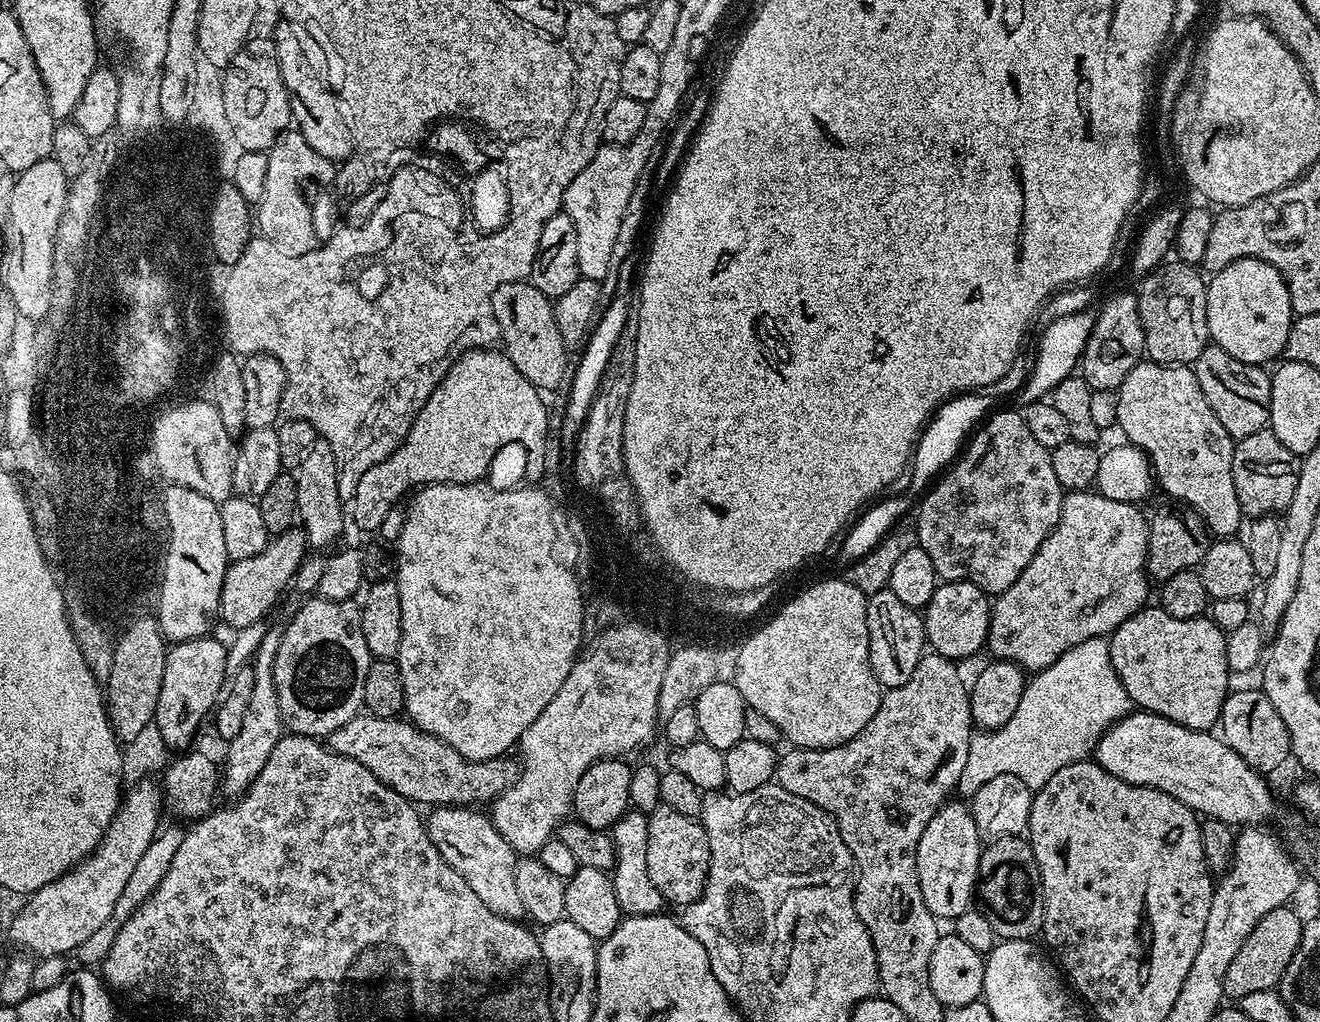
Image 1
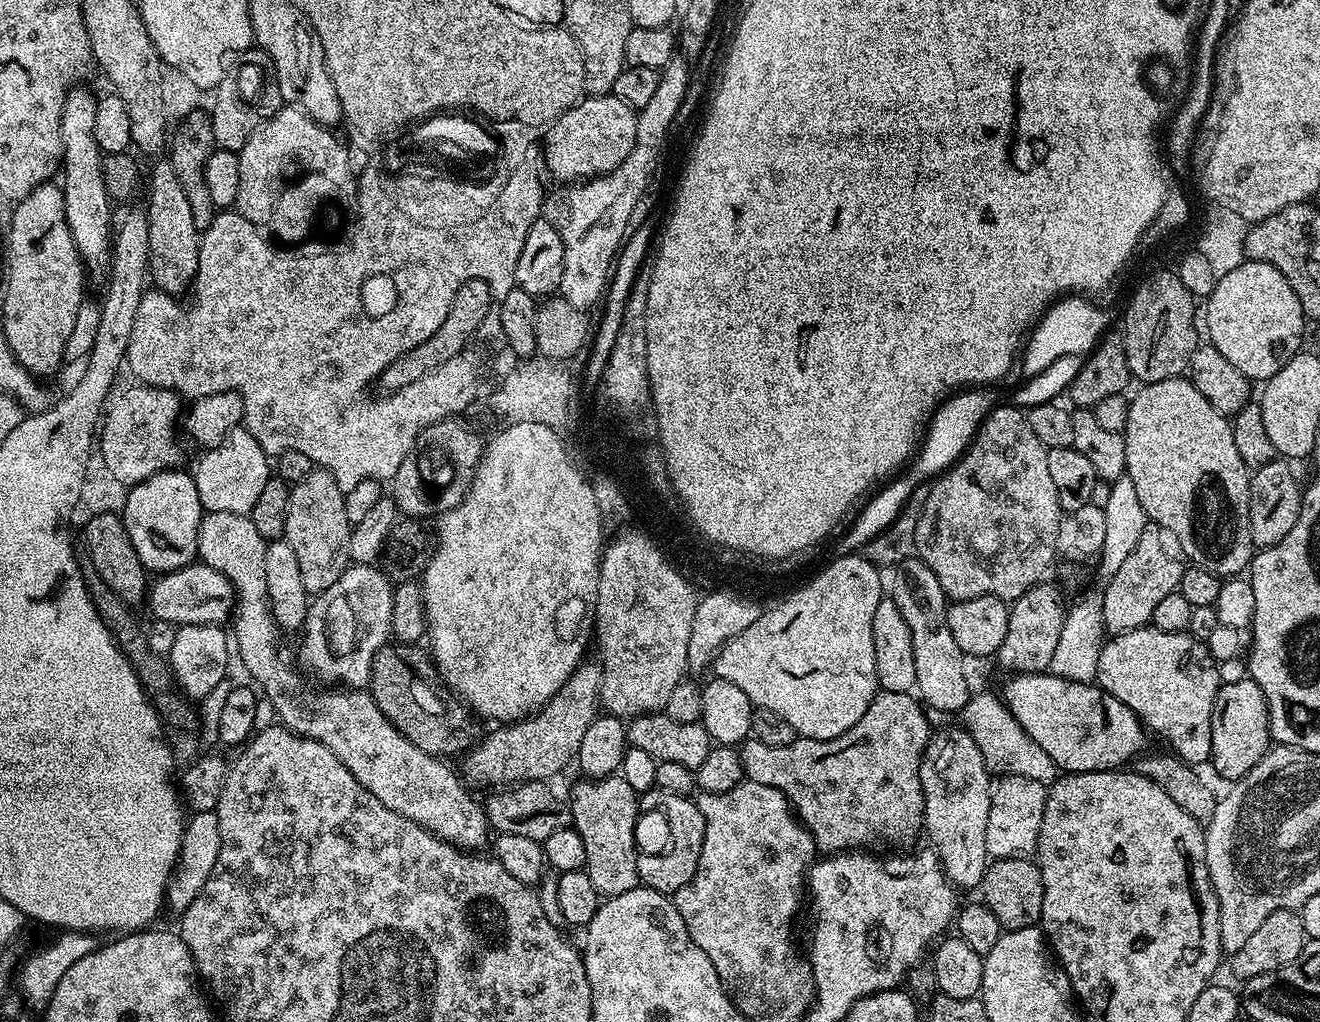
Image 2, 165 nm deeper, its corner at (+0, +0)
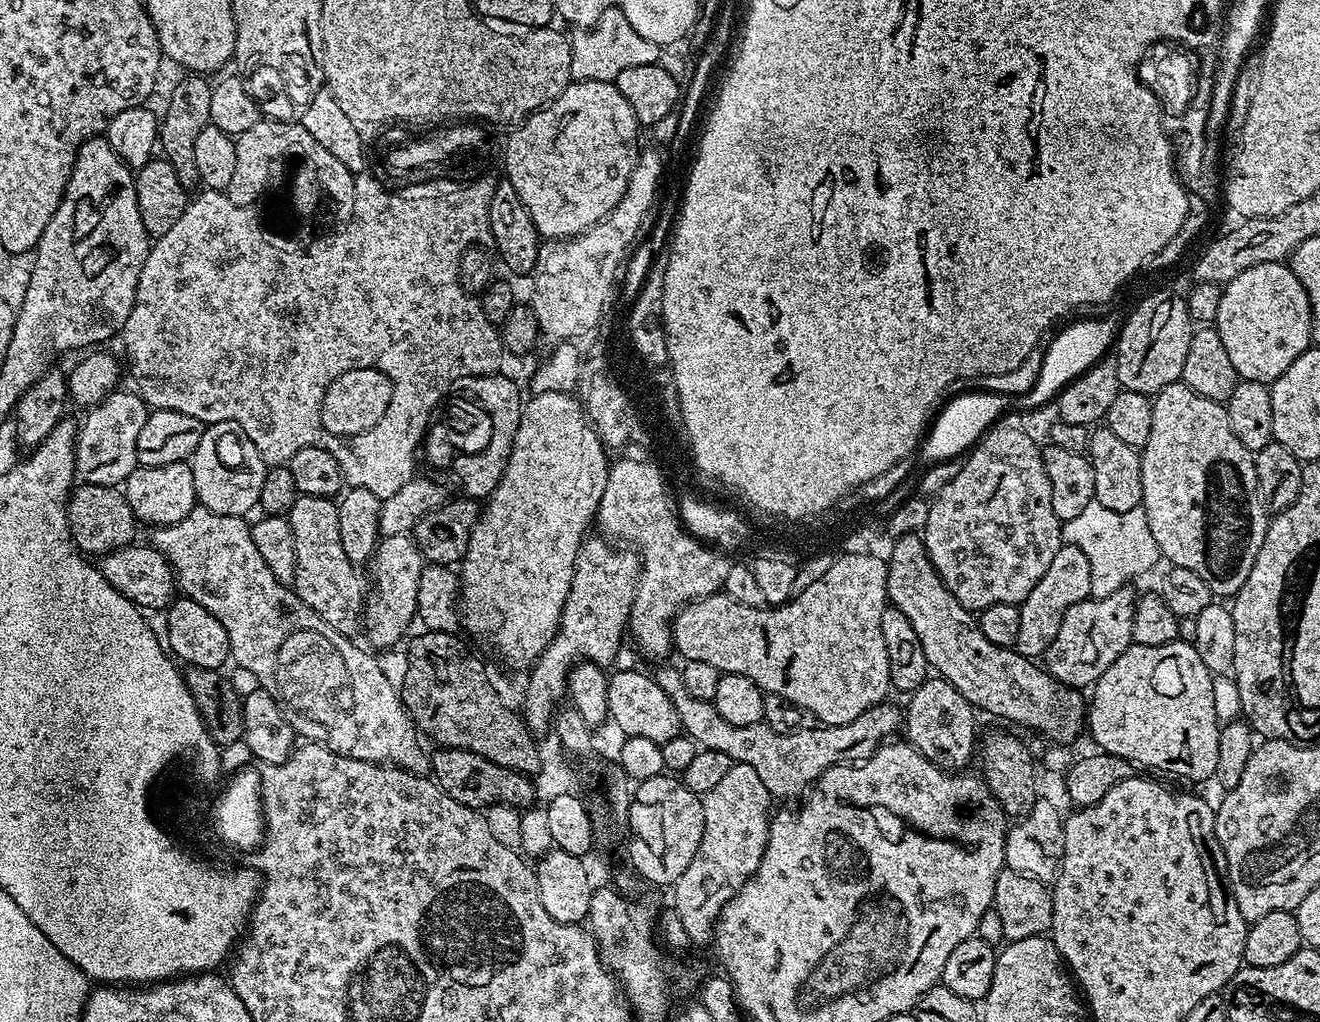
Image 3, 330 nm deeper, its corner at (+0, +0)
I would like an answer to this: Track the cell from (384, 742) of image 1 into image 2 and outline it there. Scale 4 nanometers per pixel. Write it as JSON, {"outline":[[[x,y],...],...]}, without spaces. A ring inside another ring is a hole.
{"outline":[[[581,663],[580,667],[573,670],[562,690],[558,690],[558,694],[554,694],[554,698],[544,703],[535,714],[497,727],[500,728],[497,732],[490,733],[486,738],[484,736],[463,757],[463,775],[476,784],[496,784],[492,786],[523,784],[526,780],[548,782],[568,763],[573,763],[586,730],[590,722],[596,720],[601,707],[602,670],[599,663],[588,663]]]}

